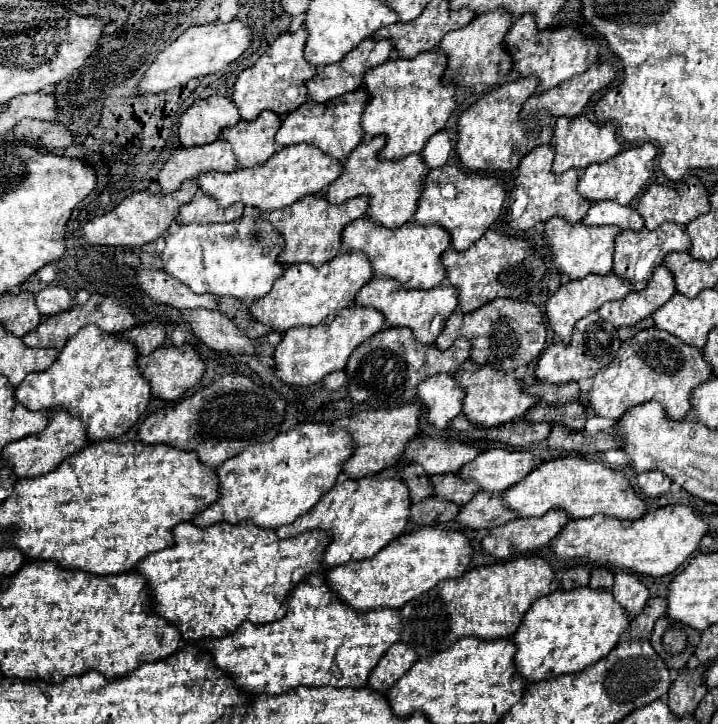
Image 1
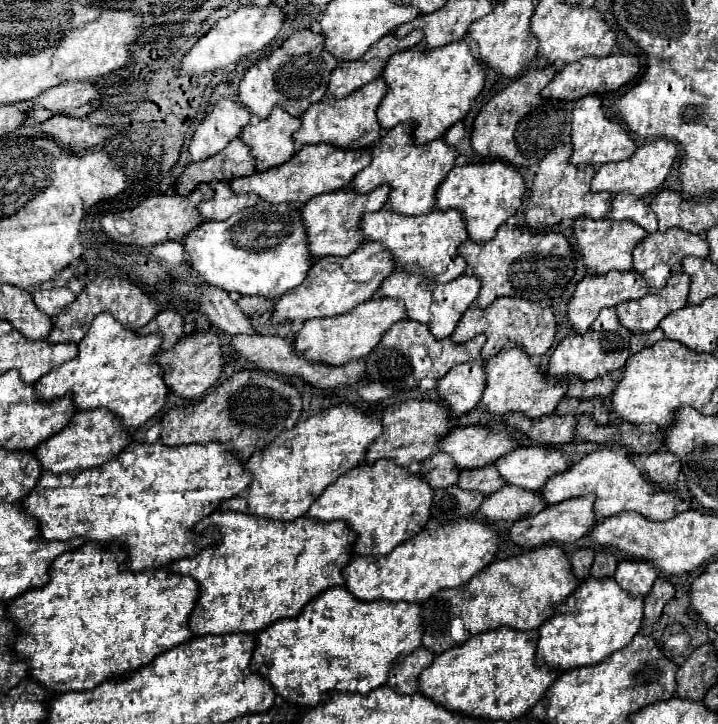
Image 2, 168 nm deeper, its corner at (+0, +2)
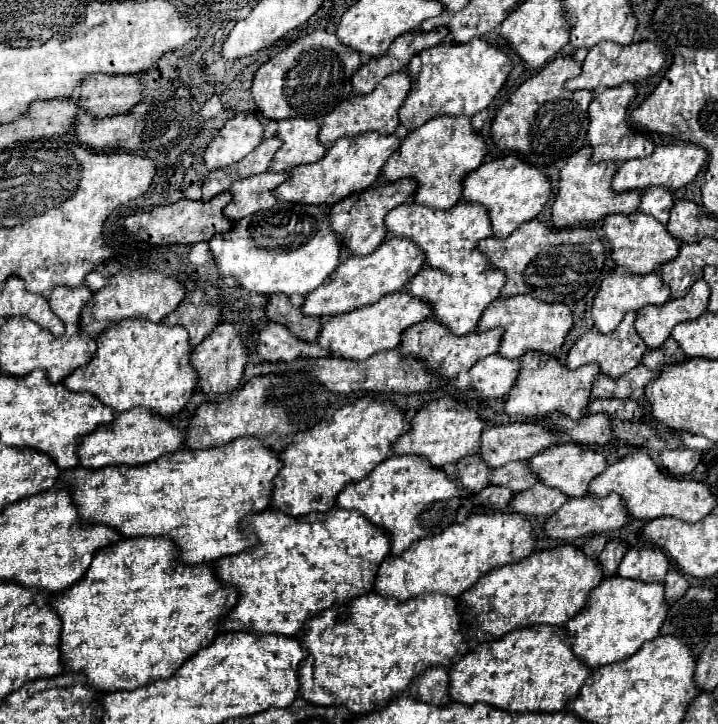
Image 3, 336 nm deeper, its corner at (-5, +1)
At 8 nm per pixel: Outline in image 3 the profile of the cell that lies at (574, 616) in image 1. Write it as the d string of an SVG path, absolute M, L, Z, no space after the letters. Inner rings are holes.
M618 575L606 577L600 587L590 593L588 607L566 623L572 637L572 651L590 669L598 669L606 663L628 659L646 641L660 635L660 627L666 621L668 603L664 599L662 583L644 583L634 579L622 579Z

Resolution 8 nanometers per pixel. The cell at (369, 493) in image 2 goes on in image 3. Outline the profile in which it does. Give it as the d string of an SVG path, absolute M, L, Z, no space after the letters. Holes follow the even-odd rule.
M392 455L382 461L366 479L350 483L338 495L336 505L342 509L358 509L368 521L392 535L392 555L402 555L414 541L450 527L456 521L460 501L466 491L448 475L432 467L422 455Z

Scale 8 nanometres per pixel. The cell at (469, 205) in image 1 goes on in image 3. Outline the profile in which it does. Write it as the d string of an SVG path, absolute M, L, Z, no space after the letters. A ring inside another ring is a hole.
M504 155L480 165L478 171L472 171L464 179L464 199L482 203L490 211L494 237L504 239L512 235L522 223L532 221L548 203L552 193L550 179L538 171L536 167L528 165L518 155Z

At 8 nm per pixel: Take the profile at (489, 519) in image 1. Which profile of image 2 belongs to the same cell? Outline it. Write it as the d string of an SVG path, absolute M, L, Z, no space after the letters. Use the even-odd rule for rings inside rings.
M505 484L493 494L487 494L479 506L479 514L489 522L515 522L533 516L545 508L537 492L525 492Z

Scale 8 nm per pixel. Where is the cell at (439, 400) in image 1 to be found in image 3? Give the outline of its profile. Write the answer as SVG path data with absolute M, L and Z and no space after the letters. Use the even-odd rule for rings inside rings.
M490 355L470 369L472 385L484 397L504 397L516 385L520 371L518 359Z

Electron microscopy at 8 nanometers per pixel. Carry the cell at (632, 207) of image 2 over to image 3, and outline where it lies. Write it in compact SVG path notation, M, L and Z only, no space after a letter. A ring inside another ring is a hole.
M650 187L642 195L642 205L640 205L638 211L652 215L662 225L666 225L672 207L674 207L674 197L672 197L670 189L666 189L666 187Z

